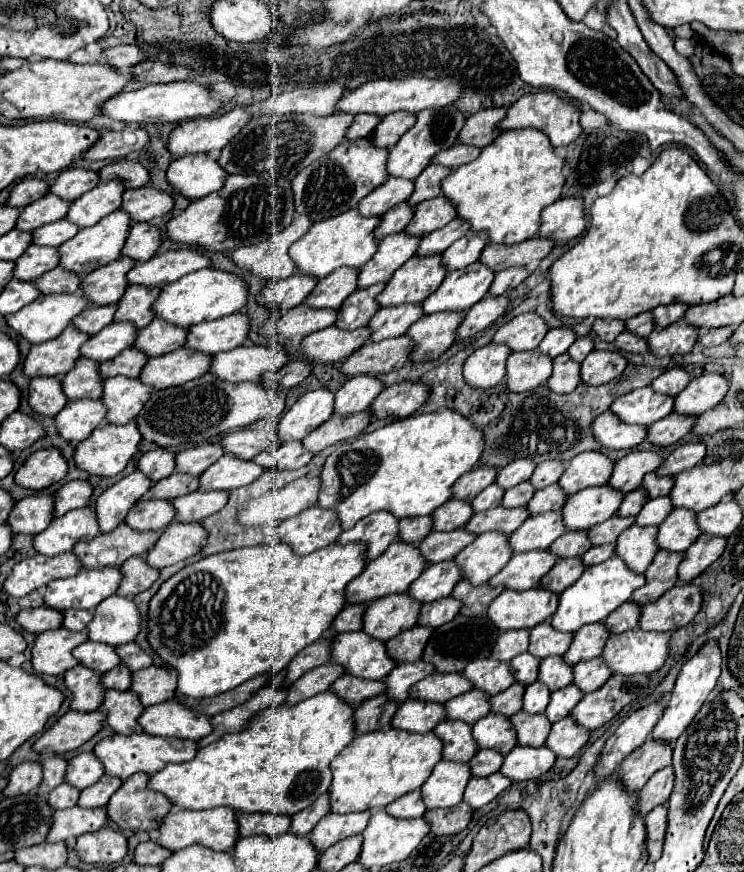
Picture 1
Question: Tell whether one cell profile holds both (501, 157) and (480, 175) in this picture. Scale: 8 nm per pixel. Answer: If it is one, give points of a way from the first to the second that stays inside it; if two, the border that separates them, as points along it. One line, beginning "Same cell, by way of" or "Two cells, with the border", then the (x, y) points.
Same cell, by way of (488, 162)

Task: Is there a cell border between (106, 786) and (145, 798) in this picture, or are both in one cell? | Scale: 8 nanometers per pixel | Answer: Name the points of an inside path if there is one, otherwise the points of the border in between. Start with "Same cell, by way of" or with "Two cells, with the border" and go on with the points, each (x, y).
Two cells, with the border (106, 808), (113, 793), (121, 786), (122, 780)

